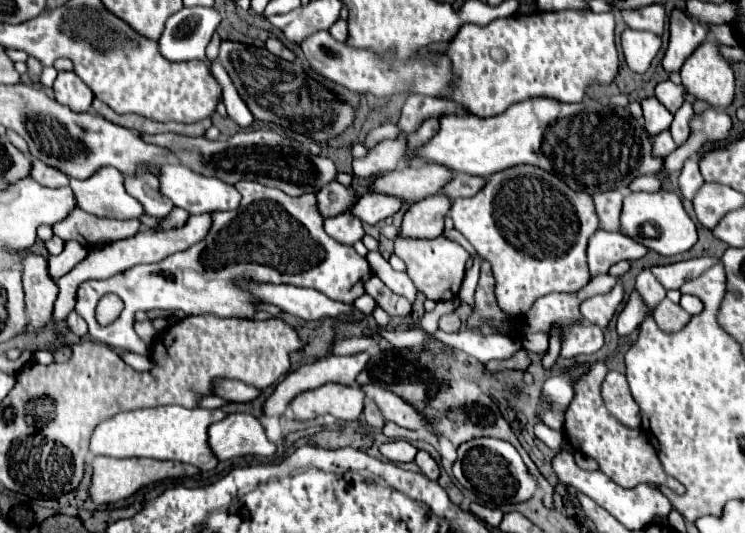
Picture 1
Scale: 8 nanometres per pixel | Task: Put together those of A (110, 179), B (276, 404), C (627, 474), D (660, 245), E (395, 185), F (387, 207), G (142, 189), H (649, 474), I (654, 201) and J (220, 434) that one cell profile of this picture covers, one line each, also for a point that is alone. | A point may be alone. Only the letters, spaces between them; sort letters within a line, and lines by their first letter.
A
B
C H
D I
E
F
G
J

